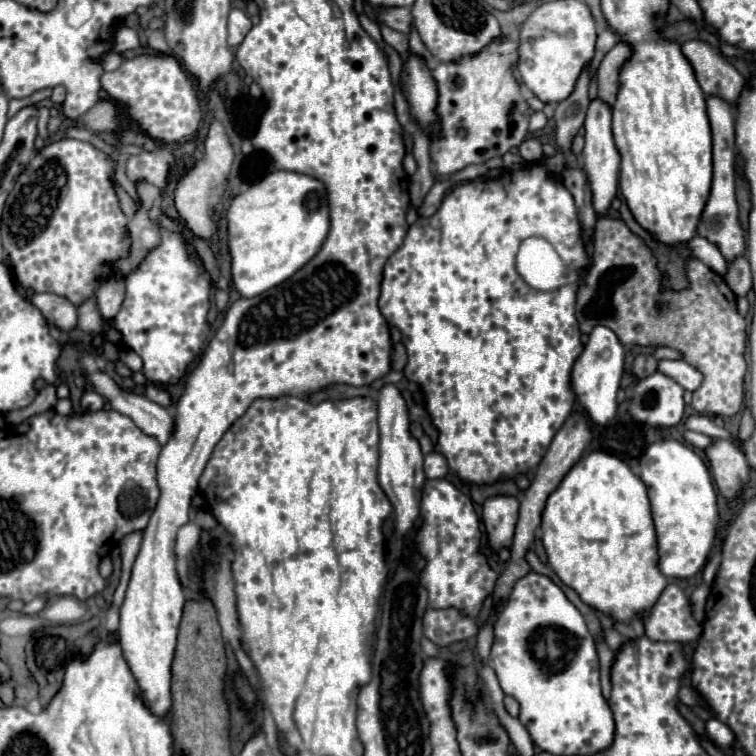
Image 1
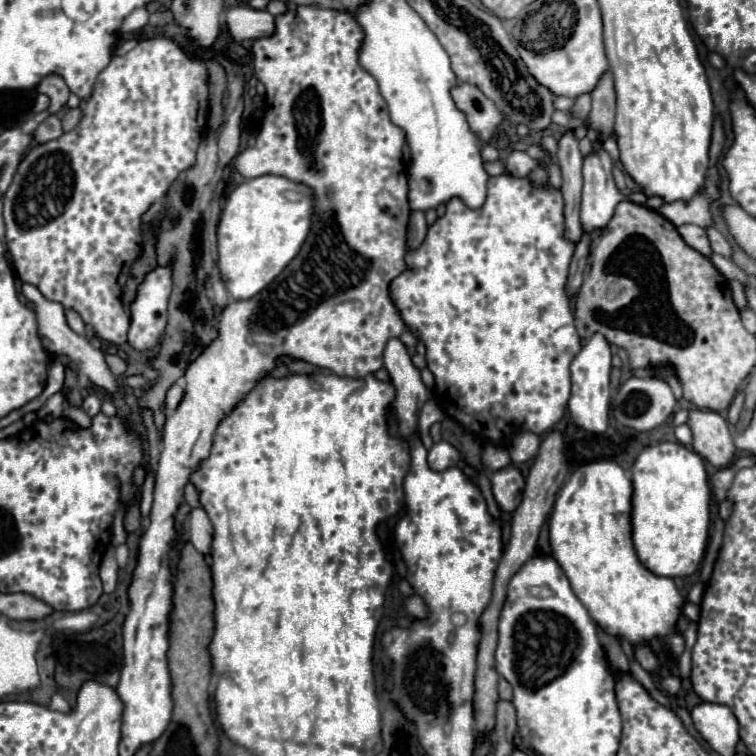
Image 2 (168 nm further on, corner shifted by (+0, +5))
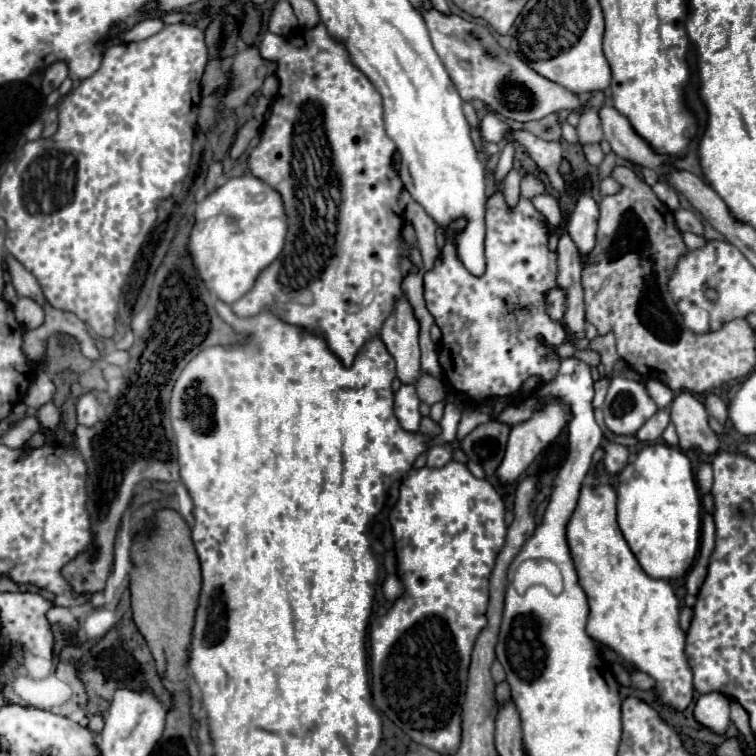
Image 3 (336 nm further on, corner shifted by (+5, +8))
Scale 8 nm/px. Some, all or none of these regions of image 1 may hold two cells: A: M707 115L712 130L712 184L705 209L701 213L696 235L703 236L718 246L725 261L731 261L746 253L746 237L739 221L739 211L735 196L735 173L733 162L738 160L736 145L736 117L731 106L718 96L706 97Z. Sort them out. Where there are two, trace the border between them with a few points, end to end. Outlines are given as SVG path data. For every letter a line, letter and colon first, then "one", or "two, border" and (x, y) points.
A: one

